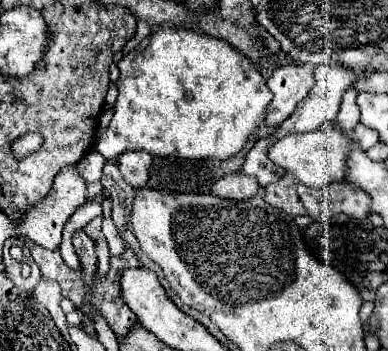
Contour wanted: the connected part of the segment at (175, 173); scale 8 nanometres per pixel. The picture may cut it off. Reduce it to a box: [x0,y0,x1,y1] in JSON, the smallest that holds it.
[146,139,256,193]

